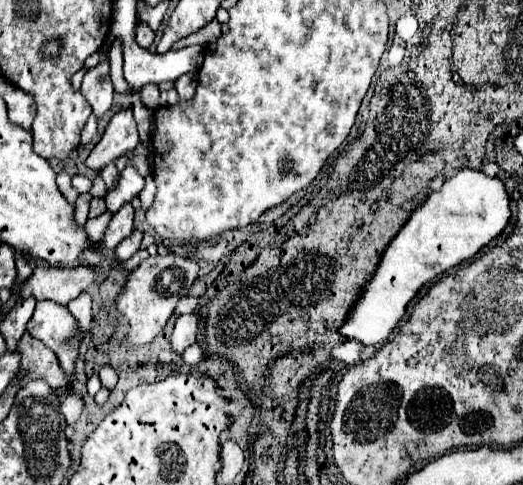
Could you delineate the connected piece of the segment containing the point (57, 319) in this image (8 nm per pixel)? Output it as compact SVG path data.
M36 301L36 311L28 321L26 331L48 345L56 353L62 369L74 375L74 359L78 357L82 337L76 333L76 321L68 307L50 301Z

